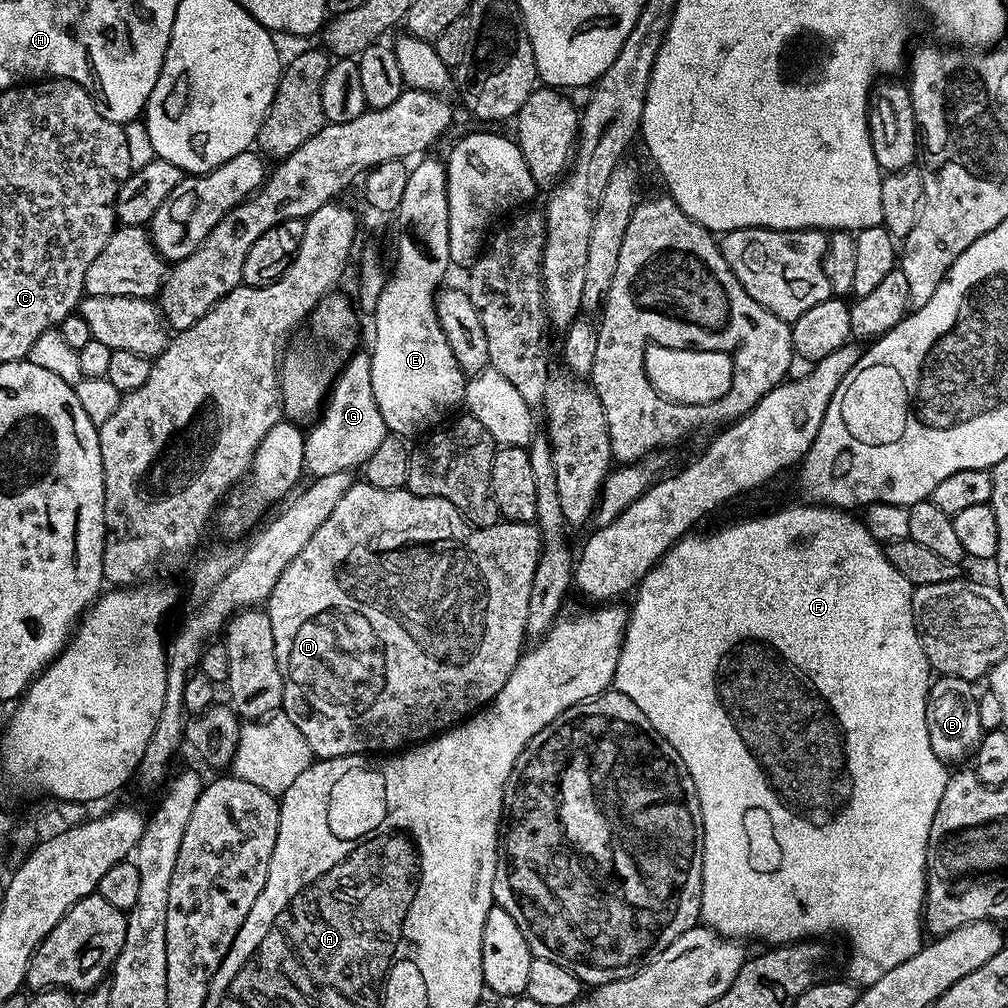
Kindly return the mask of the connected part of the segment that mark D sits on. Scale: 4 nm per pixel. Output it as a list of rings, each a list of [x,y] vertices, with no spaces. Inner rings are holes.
[[[367,482],[353,483],[352,488],[342,494],[338,506],[334,506],[330,518],[314,530],[310,542],[306,542],[294,562],[282,570],[266,601],[270,630],[274,630],[274,654],[284,675],[282,710],[290,722],[302,730],[302,738],[311,746],[313,757],[329,760],[339,756],[392,754],[448,731],[490,703],[498,690],[502,690],[525,647],[530,586],[539,564],[540,548],[540,532],[535,523],[501,522],[475,528],[453,504],[442,498],[419,496],[409,492],[407,487],[379,488]]]

